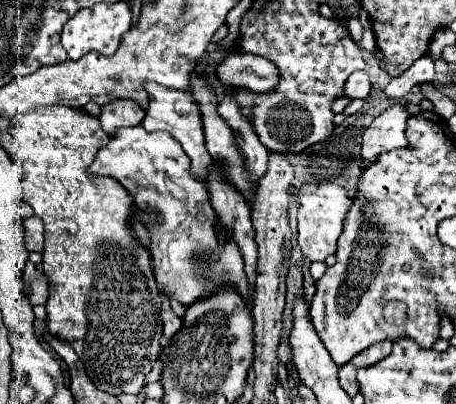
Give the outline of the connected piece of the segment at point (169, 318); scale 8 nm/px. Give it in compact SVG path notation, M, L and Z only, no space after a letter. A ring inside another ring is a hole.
M163 295L163 309L161 309L161 317L163 317L163 333L167 339L171 339L183 325L183 319L177 317L171 307L169 307L169 297Z

